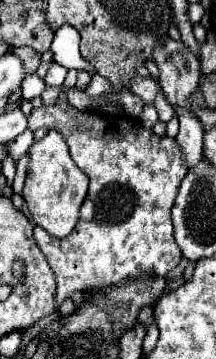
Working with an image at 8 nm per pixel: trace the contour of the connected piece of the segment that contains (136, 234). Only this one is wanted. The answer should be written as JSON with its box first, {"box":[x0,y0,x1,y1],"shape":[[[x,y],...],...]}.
{"box":[28,96,188,306],"shape":[[[60,96],[54,106],[42,104],[40,108],[32,110],[32,114],[28,116],[28,128],[36,132],[42,126],[46,126],[48,130],[54,128],[64,136],[72,160],[90,178],[88,194],[80,208],[78,226],[74,226],[74,234],[70,234],[70,238],[52,238],[46,230],[38,226],[34,228],[36,244],[44,252],[56,276],[56,306],[60,306],[66,298],[72,298],[74,292],[108,288],[140,276],[166,276],[172,268],[176,268],[182,260],[182,252],[178,250],[178,244],[172,236],[170,210],[178,194],[178,186],[188,172],[178,142],[168,136],[156,136],[152,130],[146,130],[136,120],[114,118],[112,122],[100,112],[80,112],[70,106],[66,96]]]}

